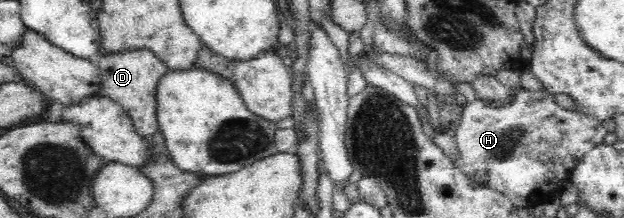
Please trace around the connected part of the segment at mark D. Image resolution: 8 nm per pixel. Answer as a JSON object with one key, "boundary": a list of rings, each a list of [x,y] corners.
{"boundary":[[[136,50],[131,53],[109,55],[99,58],[99,69],[102,87],[99,95],[106,96],[118,104],[134,123],[134,132],[138,136],[148,139],[159,132],[157,121],[157,87],[165,77],[168,68],[148,50]]]}

